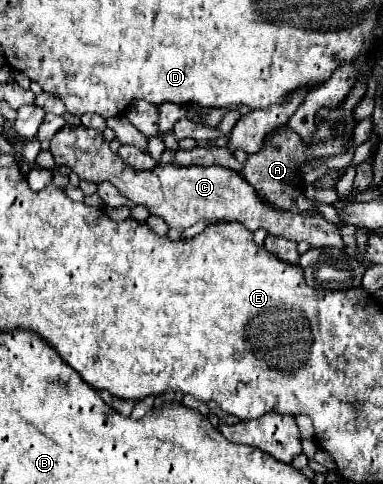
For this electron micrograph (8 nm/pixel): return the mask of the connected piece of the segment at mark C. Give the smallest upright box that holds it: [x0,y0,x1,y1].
[50,125,342,249]

